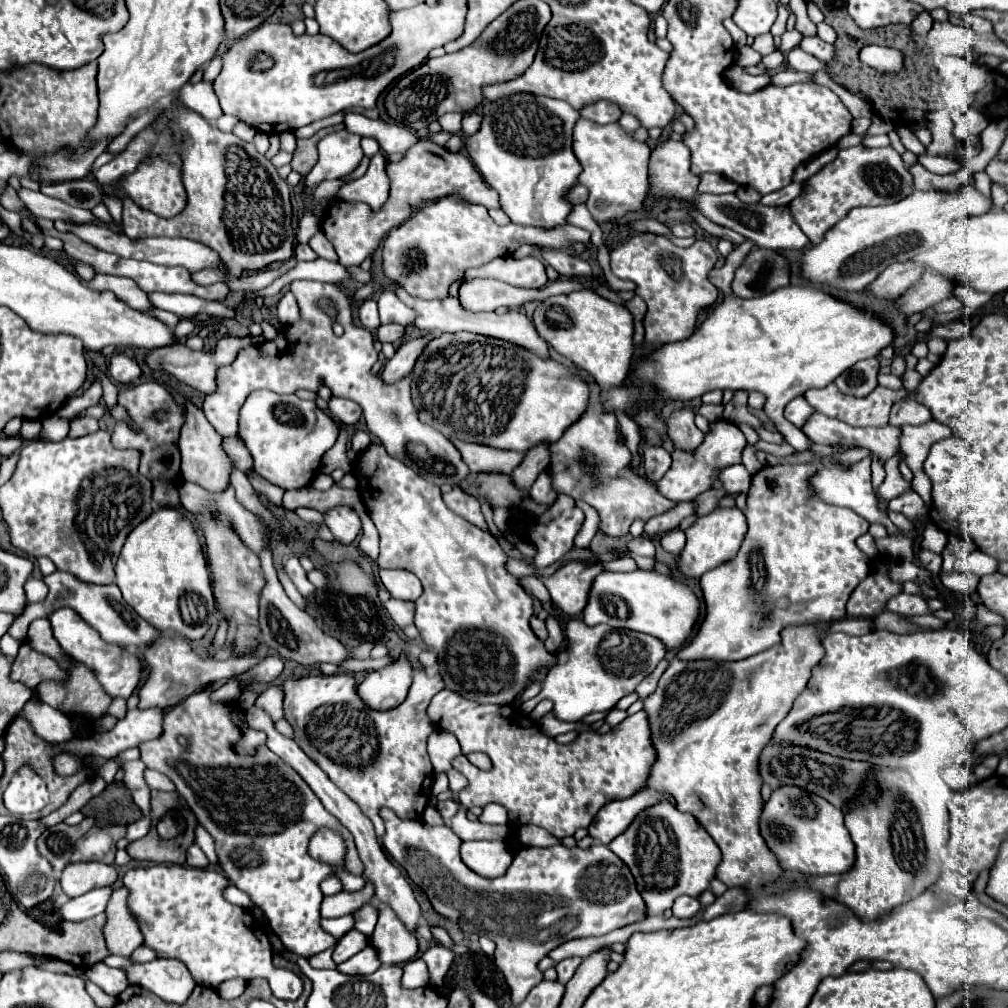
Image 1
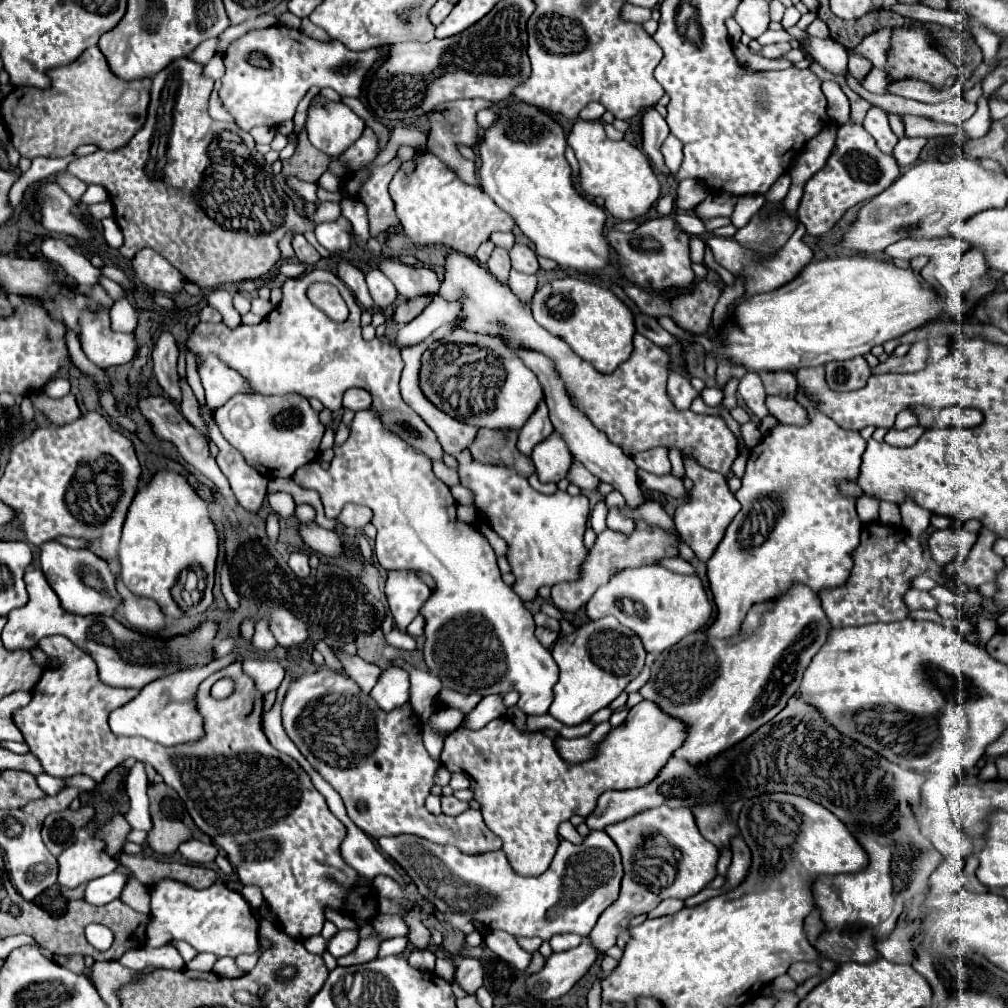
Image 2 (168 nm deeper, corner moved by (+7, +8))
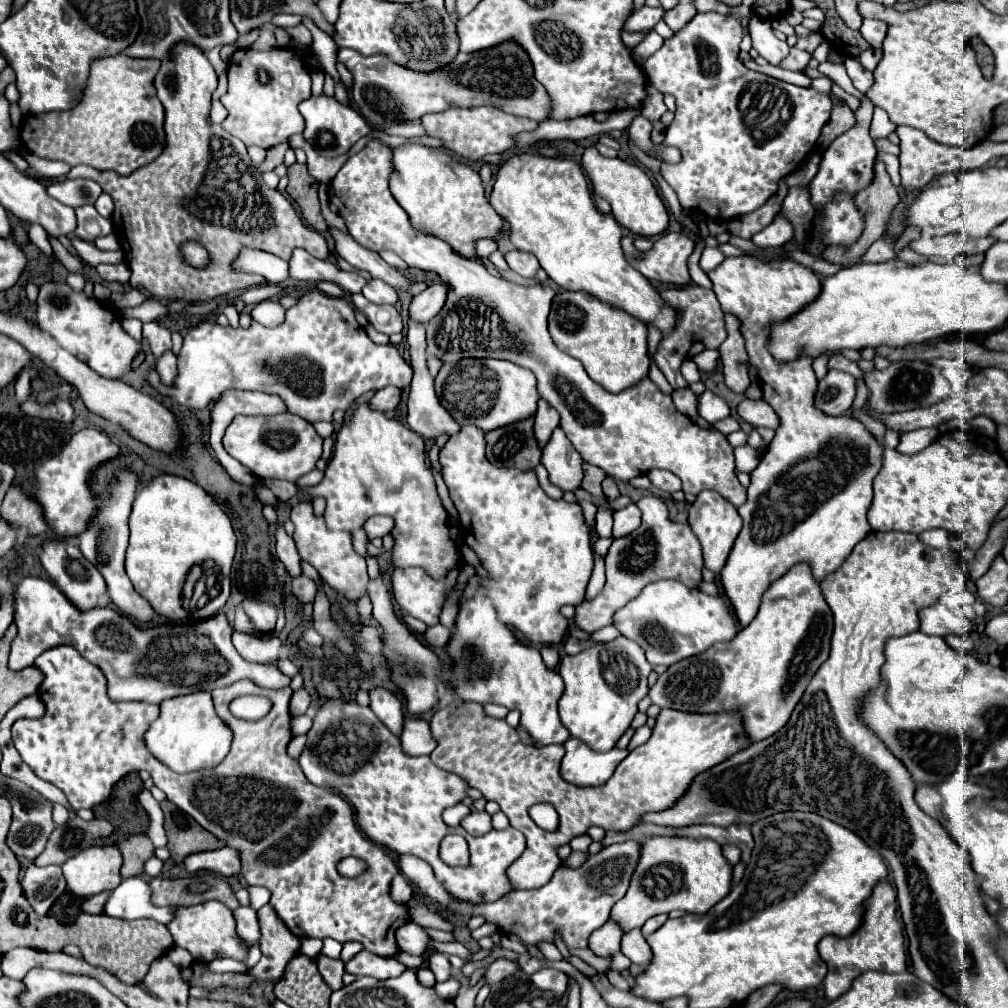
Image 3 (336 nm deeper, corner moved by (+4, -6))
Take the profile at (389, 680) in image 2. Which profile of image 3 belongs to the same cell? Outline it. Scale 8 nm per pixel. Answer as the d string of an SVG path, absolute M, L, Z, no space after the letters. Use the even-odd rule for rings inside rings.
M404 717L400 741L402 741L402 749L408 755L430 755L430 751L434 751L436 747L428 721L414 717Z

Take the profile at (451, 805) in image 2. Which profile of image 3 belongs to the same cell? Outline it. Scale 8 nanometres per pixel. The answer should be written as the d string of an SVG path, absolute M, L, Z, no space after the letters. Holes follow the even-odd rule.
M472 809L472 813L462 819L460 827L462 827L464 831L468 831L470 835L484 835L484 833L488 833L488 831L492 829L492 827L490 827L490 815L484 813L484 811L480 813L480 811Z

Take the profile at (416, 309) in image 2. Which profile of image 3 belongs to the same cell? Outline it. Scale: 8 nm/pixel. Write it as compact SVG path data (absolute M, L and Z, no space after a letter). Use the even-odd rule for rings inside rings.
M430 285L426 291L416 295L408 309L408 319L426 325L446 301L446 285Z

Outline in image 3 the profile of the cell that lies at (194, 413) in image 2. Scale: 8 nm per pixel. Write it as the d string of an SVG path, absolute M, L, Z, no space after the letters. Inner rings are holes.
M168 351L166 355L162 355L162 359L158 359L156 369L158 369L160 381L162 381L166 387L174 387L174 379L176 379L178 371L176 371L176 357L174 357L172 351Z

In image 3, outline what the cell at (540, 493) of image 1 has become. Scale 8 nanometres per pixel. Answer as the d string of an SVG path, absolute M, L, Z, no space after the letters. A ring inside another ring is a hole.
M558 427L548 445L542 449L542 465L548 471L550 483L562 491L576 491L582 481L582 457Z

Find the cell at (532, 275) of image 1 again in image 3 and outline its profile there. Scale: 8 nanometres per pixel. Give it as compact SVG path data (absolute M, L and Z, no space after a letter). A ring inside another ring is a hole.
M510 251L506 253L506 263L512 271L516 271L522 277L536 277L536 271L540 269L538 259L526 251Z

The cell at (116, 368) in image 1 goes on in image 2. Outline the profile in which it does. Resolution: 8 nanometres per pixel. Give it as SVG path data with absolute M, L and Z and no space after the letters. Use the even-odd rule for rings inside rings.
M85 307L79 317L79 343L91 363L101 369L125 365L137 353L133 333L117 333L111 329L109 311L99 307L99 313L91 313Z

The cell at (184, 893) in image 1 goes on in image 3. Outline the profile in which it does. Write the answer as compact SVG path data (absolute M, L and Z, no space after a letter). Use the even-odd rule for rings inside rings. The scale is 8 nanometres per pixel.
M206 901L190 907L176 907L174 919L166 927L174 937L174 945L190 951L194 961L200 963L210 963L214 959L226 959L226 957L236 961L246 961L250 951L250 945L246 945L242 937L236 933L236 921L232 911L218 901Z

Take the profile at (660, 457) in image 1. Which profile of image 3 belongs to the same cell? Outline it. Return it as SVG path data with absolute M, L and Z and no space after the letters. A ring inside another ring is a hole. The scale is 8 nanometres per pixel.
M652 469L646 473L646 477L652 481L654 487L666 491L666 493L674 493L680 489L680 479L672 473L672 471L666 471L666 469Z

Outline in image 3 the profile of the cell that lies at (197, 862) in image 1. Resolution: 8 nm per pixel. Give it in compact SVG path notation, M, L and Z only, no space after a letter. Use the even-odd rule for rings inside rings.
M222 847L216 851L188 855L184 859L184 869L190 875L196 875L198 871L210 871L210 873L218 873L222 877L232 877L232 875L240 873L238 851L234 851L230 847Z

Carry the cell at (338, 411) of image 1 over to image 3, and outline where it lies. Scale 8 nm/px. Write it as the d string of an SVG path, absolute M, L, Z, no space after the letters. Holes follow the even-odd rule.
M384 387L382 391L376 391L374 397L368 401L368 405L380 413L394 411L398 403L400 403L400 391L396 387Z

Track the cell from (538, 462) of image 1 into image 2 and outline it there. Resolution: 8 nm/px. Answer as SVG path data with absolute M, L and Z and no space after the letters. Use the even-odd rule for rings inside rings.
M541 401L541 405L535 409L535 413L529 417L527 425L521 429L519 433L519 441L517 441L517 449L525 455L531 455L533 447L537 443L541 443L543 439L547 439L553 433L553 425L549 421L549 413L547 413L547 405L545 401Z

